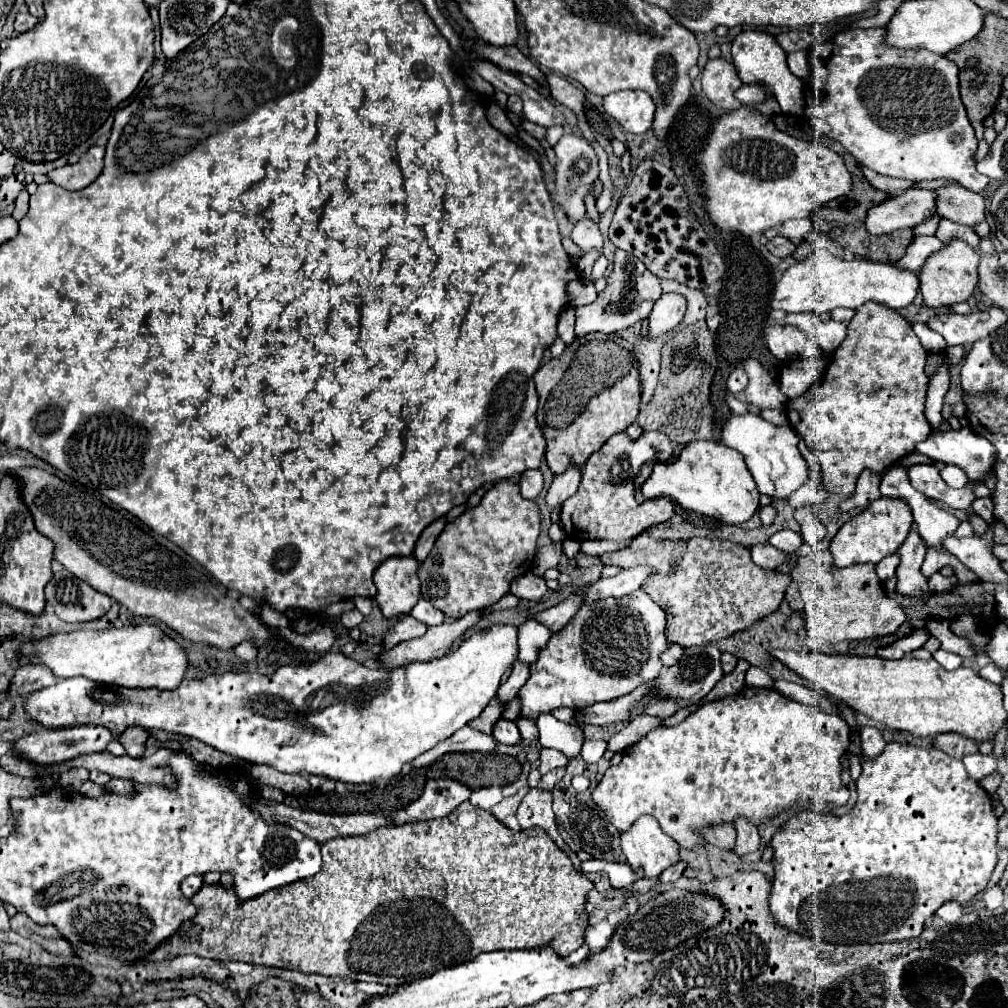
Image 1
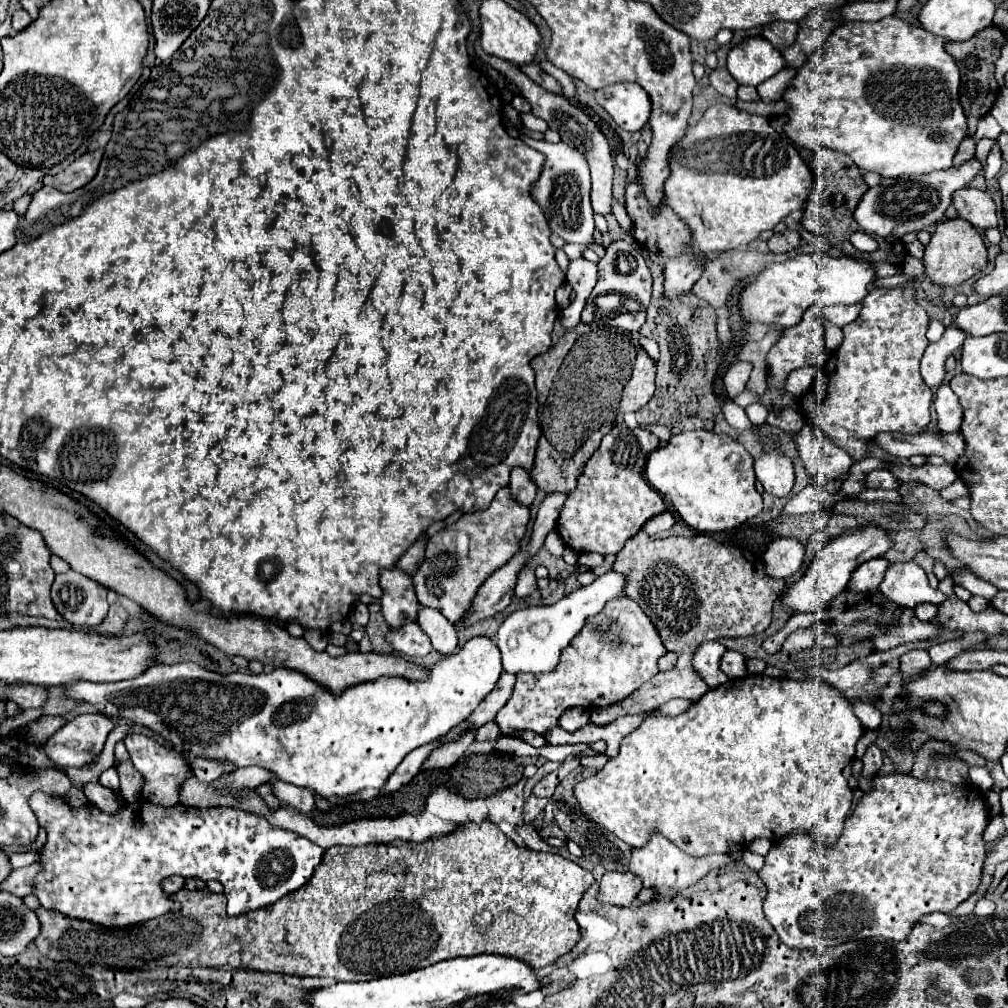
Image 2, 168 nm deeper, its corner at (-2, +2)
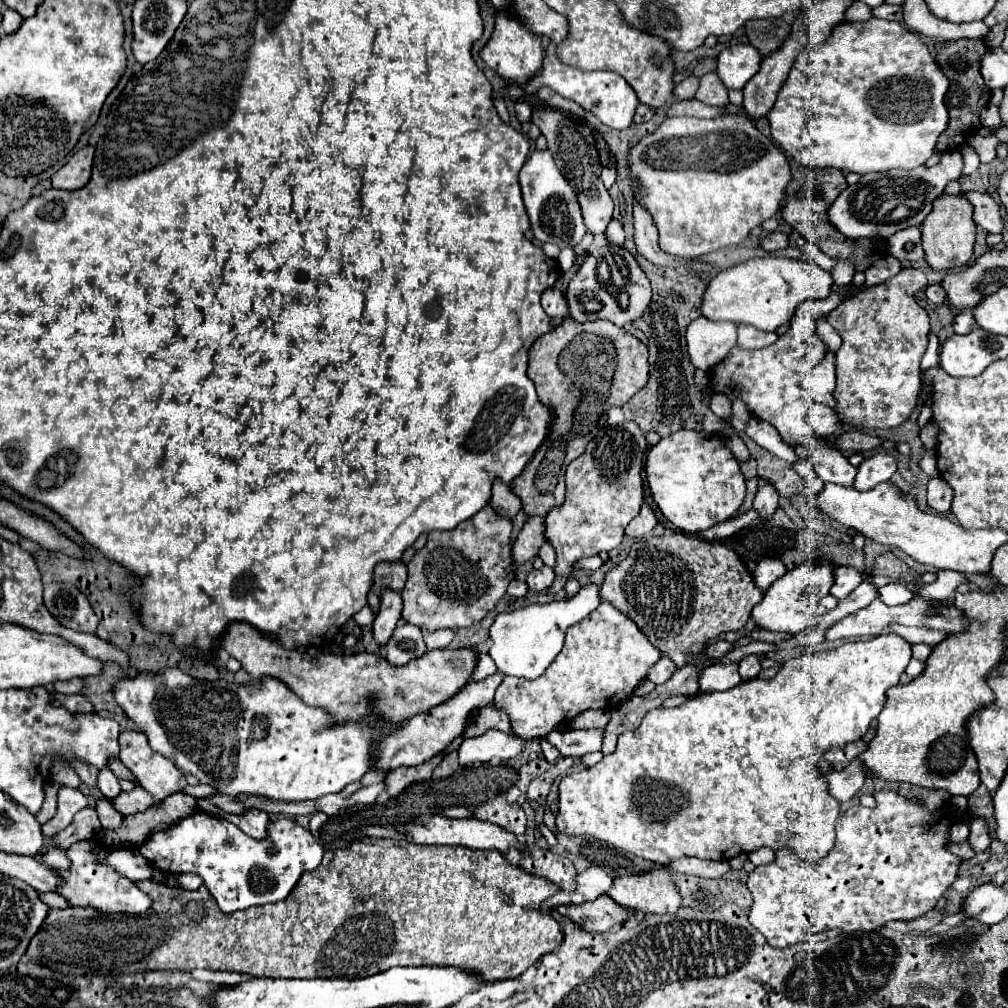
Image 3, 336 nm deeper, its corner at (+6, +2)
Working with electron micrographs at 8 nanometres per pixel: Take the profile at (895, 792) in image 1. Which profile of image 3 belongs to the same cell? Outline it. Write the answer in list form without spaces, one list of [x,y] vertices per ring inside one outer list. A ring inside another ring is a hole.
[[[881,791],[881,793],[875,795],[875,799],[877,799],[877,807],[875,807],[875,809],[867,809],[867,807],[857,805],[857,807],[851,807],[843,817],[837,819],[837,827],[835,827],[835,831],[837,831],[837,843],[835,843],[835,847],[829,851],[829,855],[827,855],[825,859],[815,861],[815,863],[811,863],[811,861],[801,861],[801,859],[797,859],[791,851],[781,849],[781,851],[777,851],[777,857],[775,857],[773,863],[763,865],[763,867],[757,867],[757,869],[749,875],[749,879],[747,879],[747,889],[749,889],[751,895],[753,895],[753,907],[751,907],[751,911],[749,911],[749,923],[751,923],[757,931],[761,931],[761,933],[765,935],[765,939],[767,939],[767,943],[769,943],[771,947],[785,949],[785,947],[789,947],[789,945],[803,943],[803,941],[825,941],[825,939],[833,939],[833,937],[837,937],[837,935],[841,935],[841,933],[873,931],[873,929],[877,929],[879,925],[885,925],[887,921],[895,921],[895,919],[899,919],[899,921],[917,919],[917,917],[921,917],[921,915],[925,915],[927,911],[931,911],[931,909],[937,907],[937,903],[941,901],[941,897],[943,897],[943,893],[947,891],[947,887],[955,881],[957,869],[959,869],[959,865],[961,865],[961,859],[959,859],[957,855],[949,853],[949,851],[943,847],[945,843],[949,843],[949,839],[947,839],[947,837],[949,837],[949,827],[955,823],[957,811],[949,805],[949,811],[947,811],[947,809],[937,809],[937,811],[931,811],[931,813],[929,813],[929,811],[921,805],[921,801],[903,799],[901,795],[897,795],[897,793],[893,793],[893,791]]]

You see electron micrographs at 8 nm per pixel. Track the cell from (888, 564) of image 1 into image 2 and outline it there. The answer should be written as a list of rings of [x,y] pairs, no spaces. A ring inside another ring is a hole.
[[[877,557],[877,559],[871,559],[871,561],[865,561],[863,565],[859,565],[849,581],[849,589],[851,591],[861,591],[861,593],[871,593],[871,591],[877,591],[877,587],[881,585],[881,579],[885,577],[885,571],[889,567],[889,561],[883,559],[883,557]]]

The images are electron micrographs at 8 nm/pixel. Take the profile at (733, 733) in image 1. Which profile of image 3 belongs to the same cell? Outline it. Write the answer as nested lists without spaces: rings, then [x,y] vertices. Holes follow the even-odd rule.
[[[887,633],[887,635],[877,635],[867,641],[849,641],[837,649],[823,651],[823,653],[811,653],[803,655],[797,659],[791,659],[783,663],[783,669],[769,681],[763,679],[751,679],[745,683],[739,683],[723,693],[697,693],[689,697],[683,705],[673,707],[673,709],[653,709],[645,715],[641,725],[635,731],[627,731],[621,735],[617,741],[617,747],[613,753],[605,755],[597,765],[587,767],[583,771],[567,775],[561,785],[559,785],[559,813],[557,813],[557,831],[565,833],[569,837],[579,837],[579,835],[591,835],[599,841],[605,841],[617,849],[629,851],[637,857],[643,857],[647,861],[659,863],[659,865],[669,865],[675,859],[681,857],[699,857],[699,859],[709,859],[709,861],[727,861],[735,855],[741,853],[751,853],[759,847],[769,847],[773,851],[779,851],[781,847],[793,849],[793,855],[805,861],[819,861],[823,859],[835,845],[835,821],[839,815],[839,803],[827,793],[825,779],[821,771],[817,769],[817,761],[821,761],[823,753],[829,751],[831,747],[843,747],[849,741],[859,739],[867,729],[873,719],[879,717],[879,713],[885,707],[885,691],[889,687],[899,685],[901,675],[905,667],[911,661],[911,643],[899,637],[897,633]],[[677,789],[685,797],[685,805],[677,813]]]

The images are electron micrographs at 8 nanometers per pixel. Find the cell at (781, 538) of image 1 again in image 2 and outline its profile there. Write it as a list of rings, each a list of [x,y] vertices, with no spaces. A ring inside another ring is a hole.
[[[779,537],[767,547],[763,555],[765,571],[771,577],[787,579],[793,573],[797,573],[797,569],[803,565],[803,557],[805,557],[805,545],[799,539]]]

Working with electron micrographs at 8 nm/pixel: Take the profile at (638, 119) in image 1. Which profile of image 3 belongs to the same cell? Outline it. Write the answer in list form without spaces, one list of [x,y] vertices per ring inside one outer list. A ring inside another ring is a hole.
[[[553,43],[548,46],[547,53],[545,53],[541,75],[537,75],[537,79],[533,79],[525,91],[509,87],[509,93],[513,97],[521,97],[523,93],[529,93],[529,95],[535,93],[539,87],[551,87],[561,97],[579,103],[585,111],[591,111],[601,123],[605,123],[613,129],[627,129],[633,123],[635,107],[639,105],[635,91],[631,89],[631,85],[619,73],[613,73],[613,71],[581,71],[577,67],[569,67],[569,65],[565,65],[557,59],[556,45],[553,45]]]

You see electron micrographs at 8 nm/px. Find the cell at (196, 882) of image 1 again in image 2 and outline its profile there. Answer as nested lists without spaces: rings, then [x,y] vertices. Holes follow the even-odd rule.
[[[169,877],[169,879],[163,881],[163,891],[169,893],[169,895],[181,891],[183,887],[185,887],[185,879],[183,877]]]

